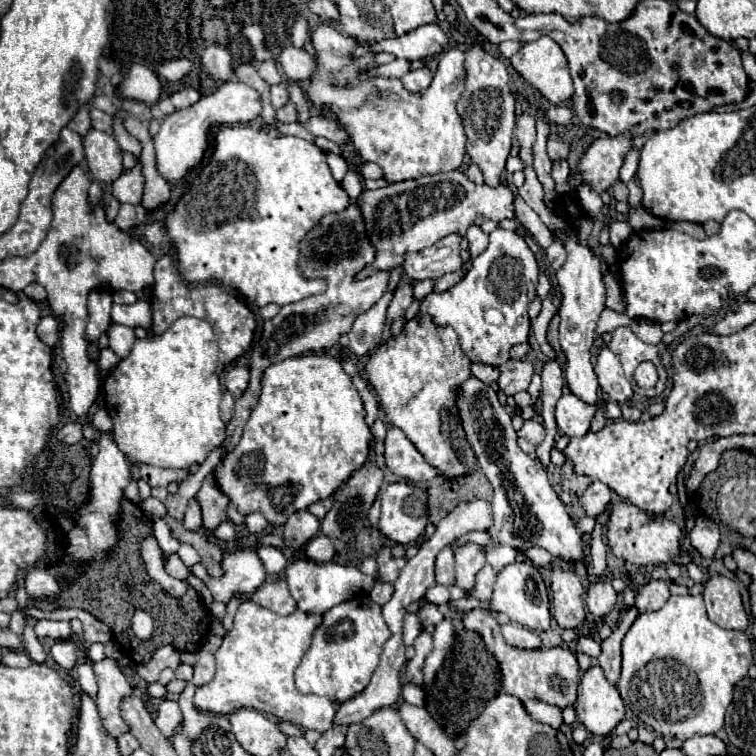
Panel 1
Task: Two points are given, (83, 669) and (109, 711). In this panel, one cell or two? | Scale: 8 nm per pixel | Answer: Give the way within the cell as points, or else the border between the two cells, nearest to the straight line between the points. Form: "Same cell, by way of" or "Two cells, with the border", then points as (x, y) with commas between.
Two cells, with the border (92, 663), (92, 668), (99, 688), (97, 698), (95, 699)

